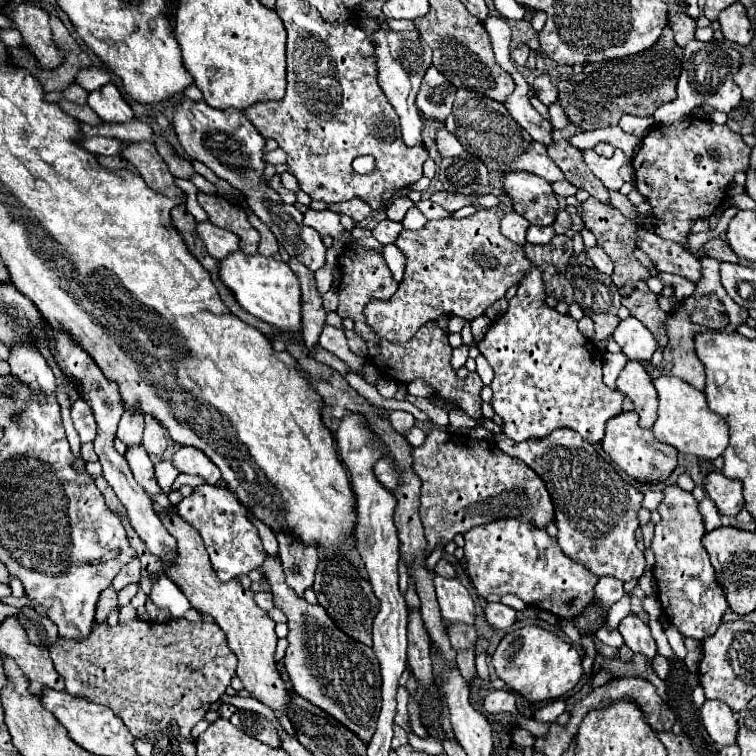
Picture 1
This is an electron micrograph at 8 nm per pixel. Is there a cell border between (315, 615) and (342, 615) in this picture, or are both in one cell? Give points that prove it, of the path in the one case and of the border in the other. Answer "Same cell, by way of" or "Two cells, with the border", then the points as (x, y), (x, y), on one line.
Two cells, with the border (318, 604), (324, 607), (333, 623), (346, 636), (372, 647)

